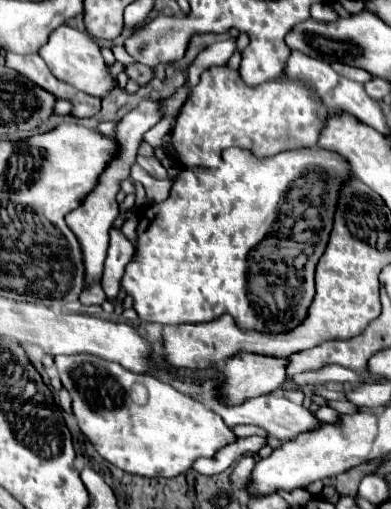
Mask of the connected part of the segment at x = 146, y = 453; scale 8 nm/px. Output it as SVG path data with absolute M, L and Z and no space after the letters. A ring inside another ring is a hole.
M57 355L55 365L73 399L81 433L103 459L127 473L173 477L189 471L197 457L213 457L217 449L237 439L217 413L149 375L125 371L121 365L93 355ZM139 387L147 393L145 403L137 397Z

